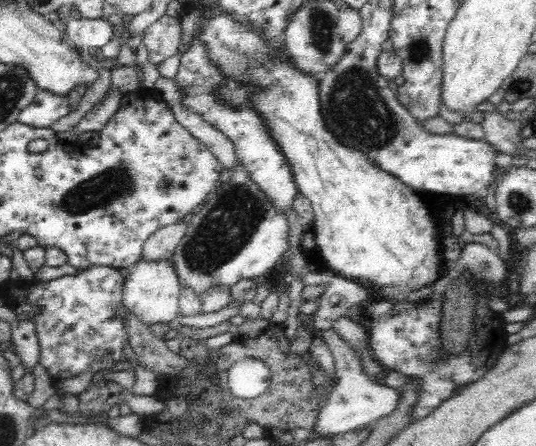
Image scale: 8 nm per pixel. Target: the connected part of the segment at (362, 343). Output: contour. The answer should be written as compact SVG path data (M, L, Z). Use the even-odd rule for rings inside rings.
M340 317L334 321L332 327L353 349L364 374L369 377L373 376L373 380L382 382L388 370L373 357L368 330L346 317Z

